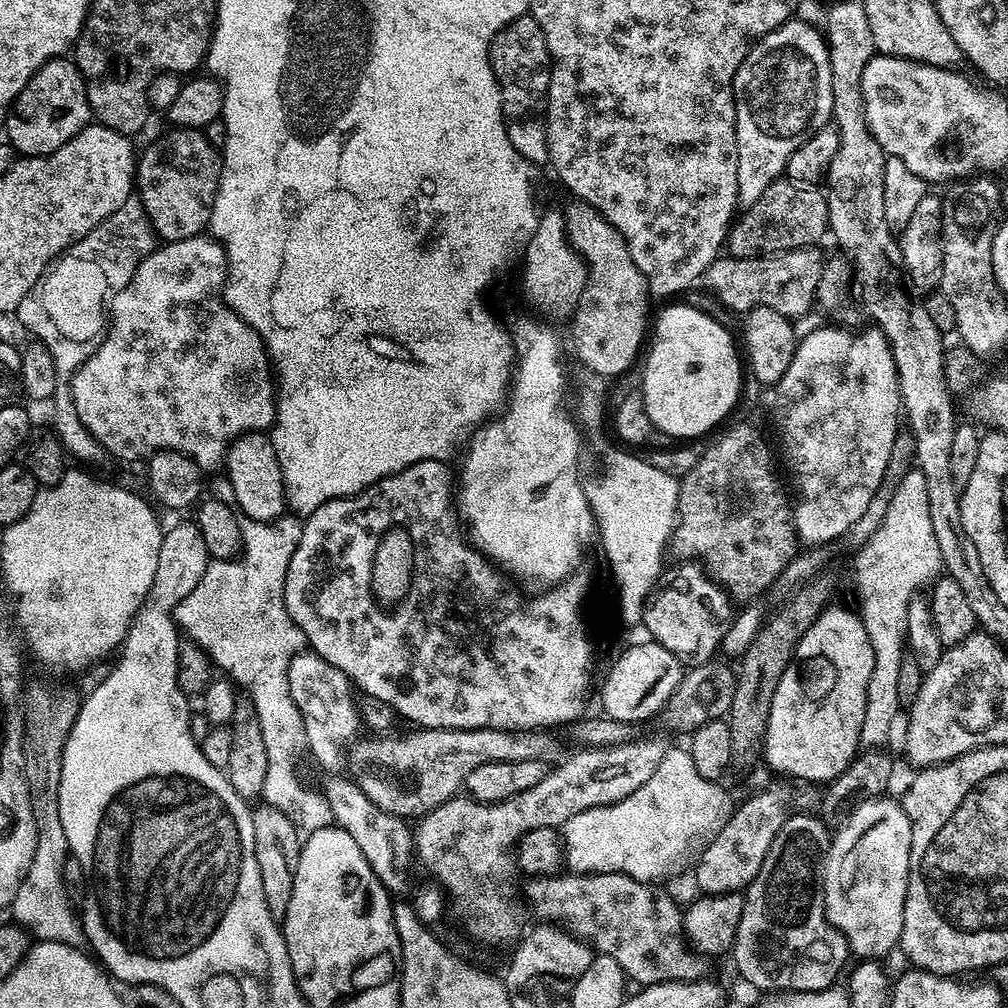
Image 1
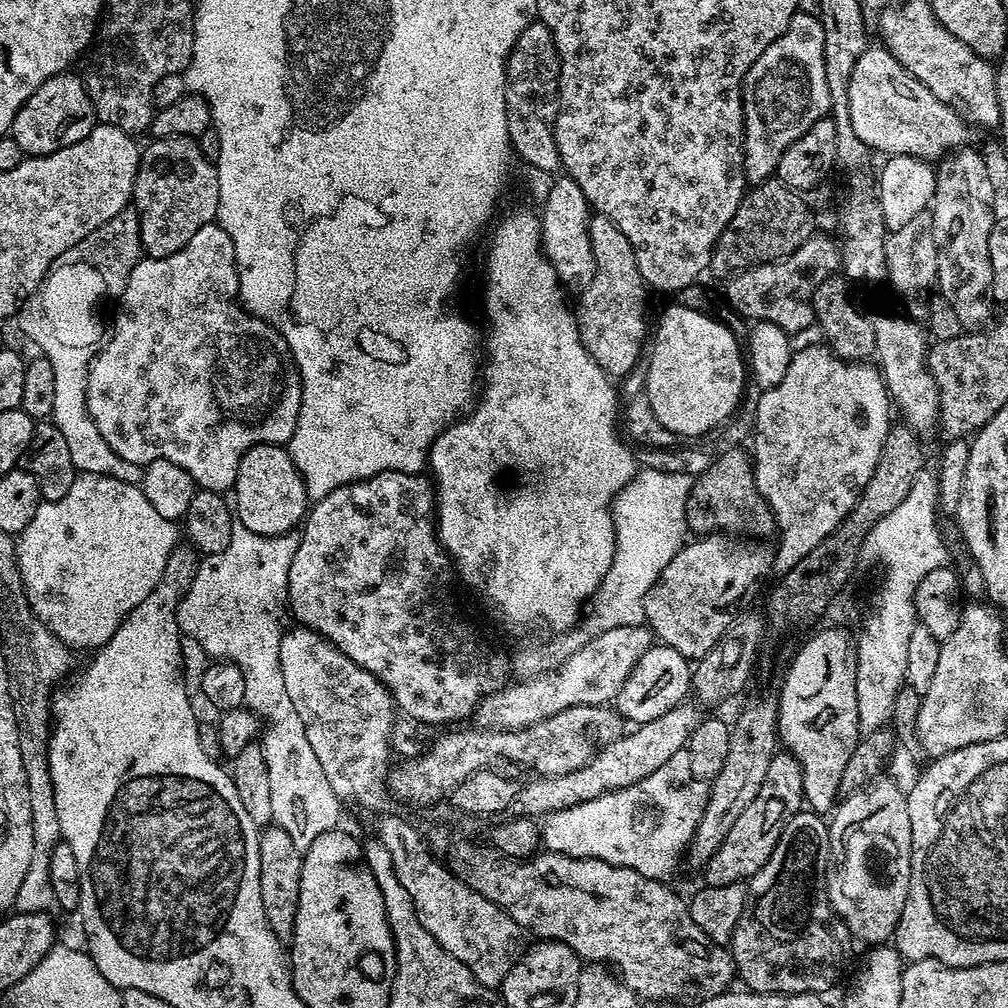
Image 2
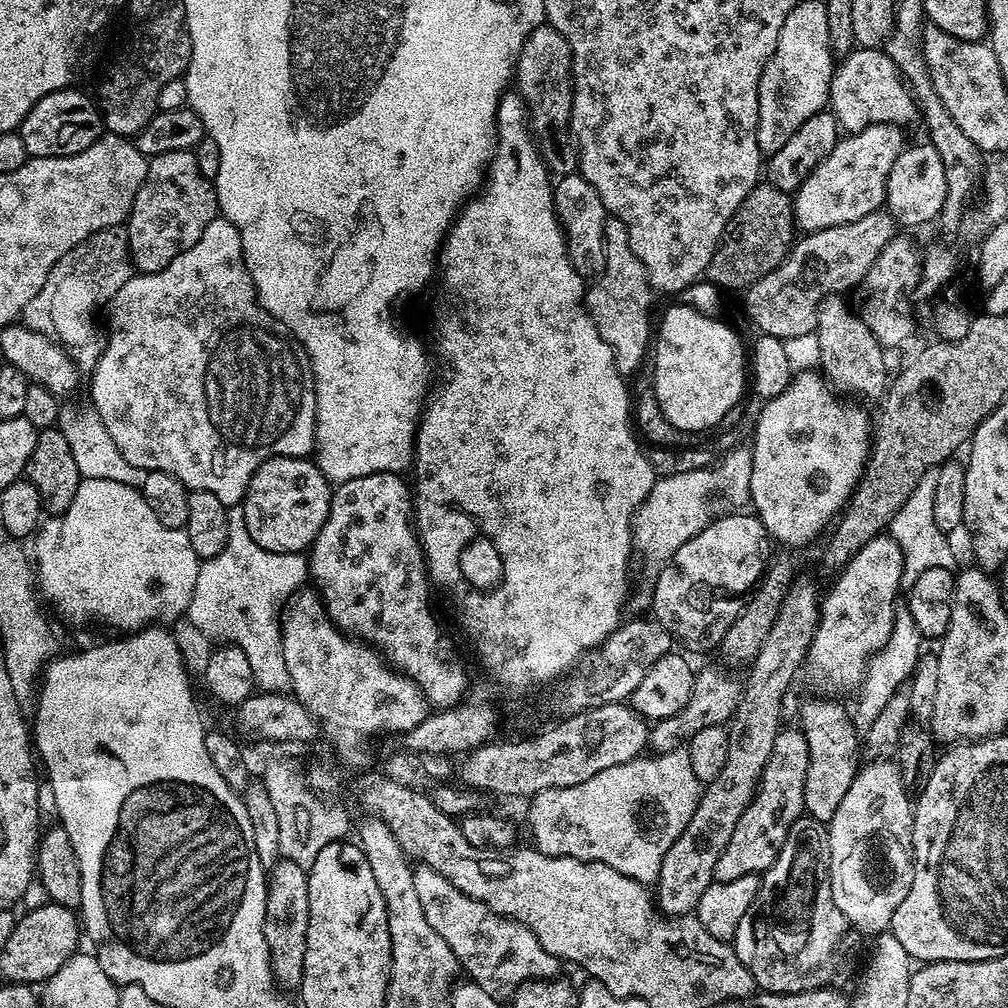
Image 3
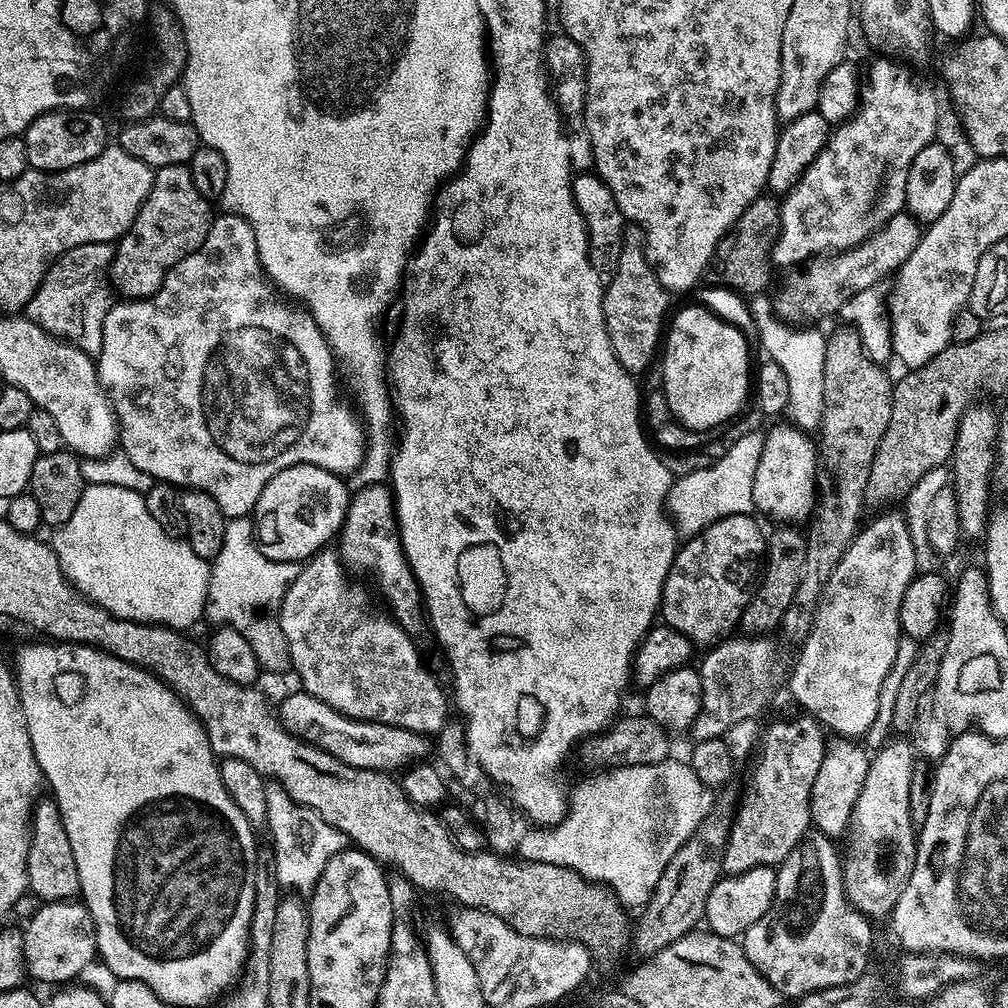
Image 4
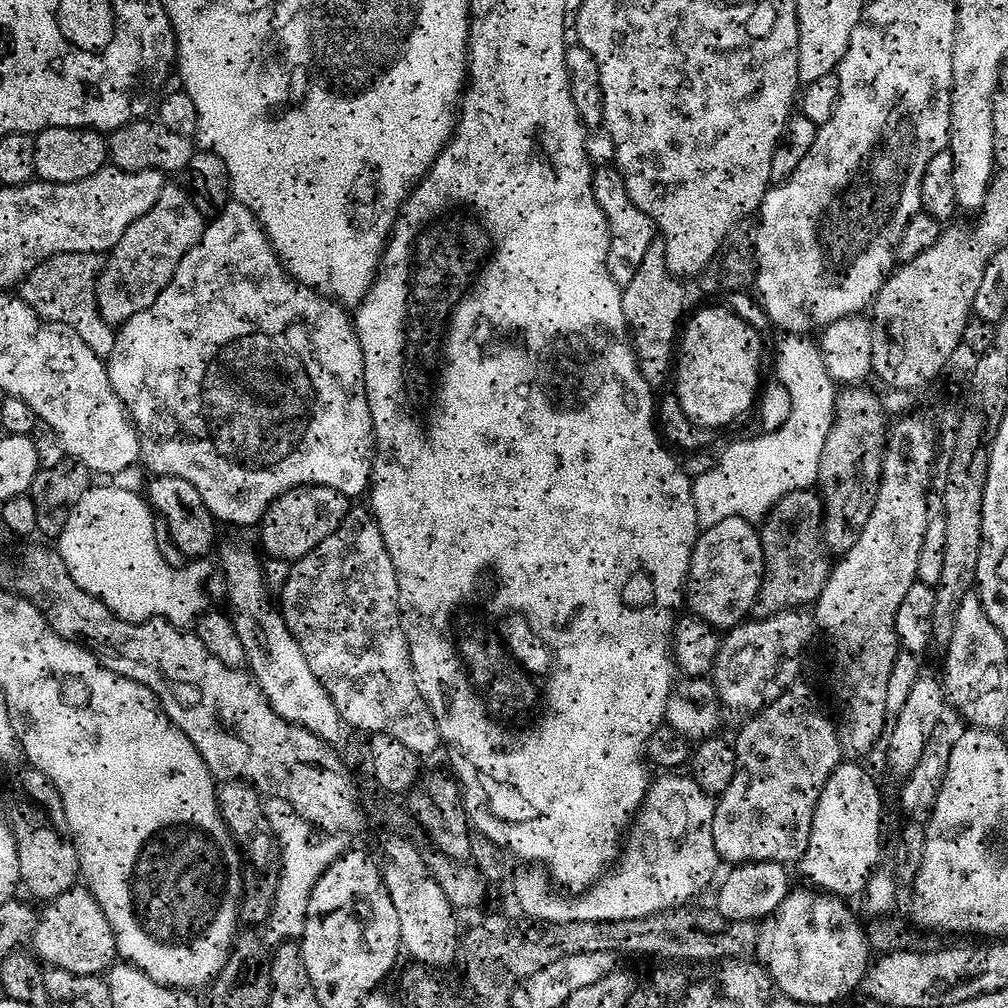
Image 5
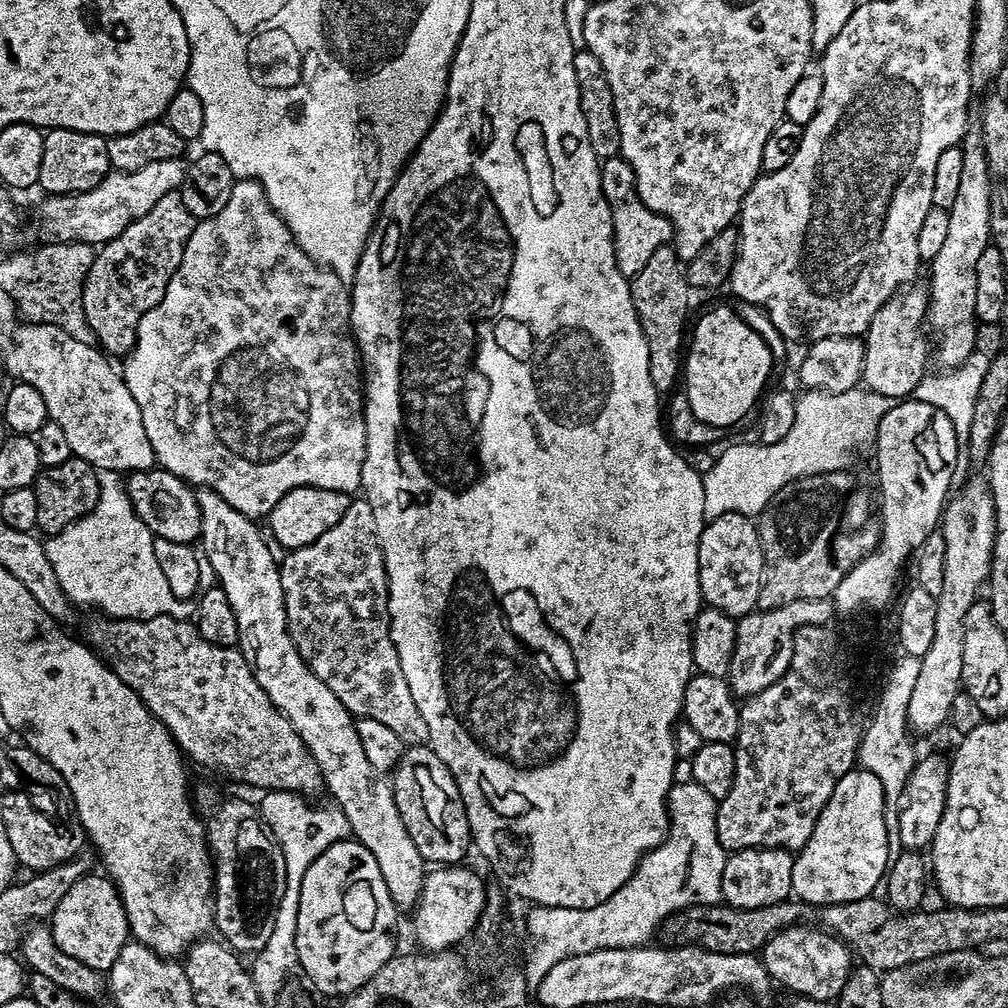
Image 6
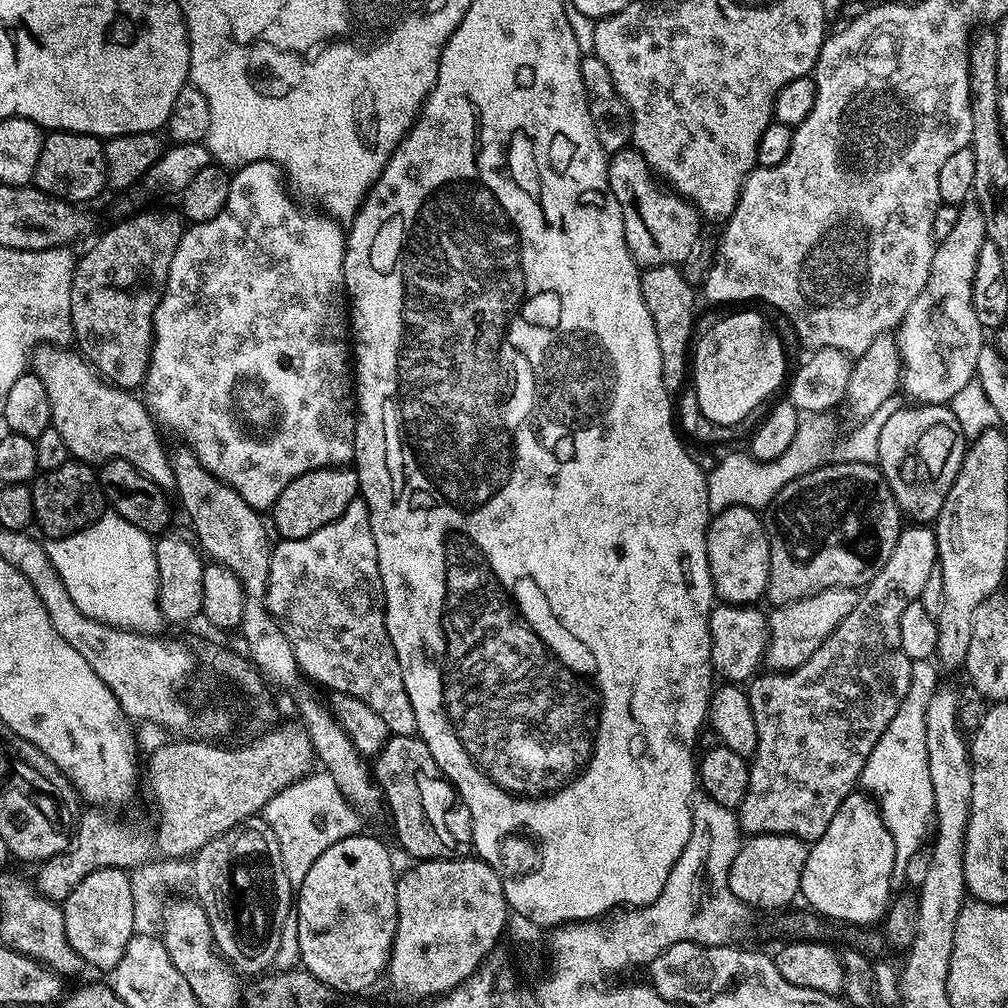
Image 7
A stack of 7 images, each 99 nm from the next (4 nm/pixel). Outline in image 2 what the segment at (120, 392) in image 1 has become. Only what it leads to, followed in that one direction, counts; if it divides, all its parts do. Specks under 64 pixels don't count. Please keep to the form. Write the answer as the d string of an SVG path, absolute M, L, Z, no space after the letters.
M213 222L202 226L182 250L170 254L166 258L141 258L124 283L124 291L118 297L120 309L116 312L116 321L112 324L112 337L103 341L102 347L97 351L96 357L88 366L88 385L86 386L86 406L90 418L94 418L94 426L98 426L98 434L110 442L110 450L114 450L121 458L128 456L126 462L139 464L141 466L154 462L155 459L168 459L182 467L184 464L192 464L192 452L180 452L180 444L156 444L156 432L196 432L200 436L200 416L204 412L212 412L212 400L216 404L224 404L224 472L196 472L193 479L201 489L209 492L227 493L236 483L238 466L240 461L236 458L244 457L255 444L278 444L287 445L288 439L292 437L292 431L296 429L296 419L300 413L300 376L296 372L296 364L291 358L286 359L288 344L280 337L280 333L265 320L247 311L238 297L240 294L240 283L236 273L236 255L234 246L230 242L230 234L221 228L219 223Z

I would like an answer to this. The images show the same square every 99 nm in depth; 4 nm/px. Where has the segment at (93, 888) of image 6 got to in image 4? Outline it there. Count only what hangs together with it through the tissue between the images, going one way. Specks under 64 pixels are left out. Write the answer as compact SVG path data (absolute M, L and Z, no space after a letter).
M72 900L44 902L39 907L28 928L23 929L27 975L44 984L63 985L65 982L75 981L80 971L93 963L98 956L96 928L92 925L92 916L83 903Z

